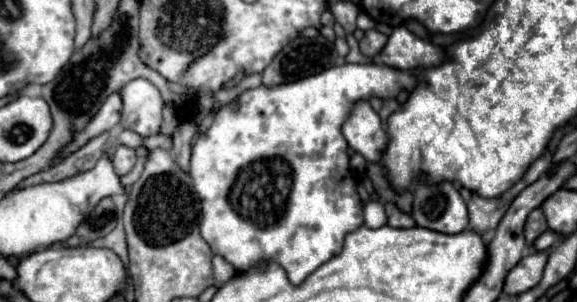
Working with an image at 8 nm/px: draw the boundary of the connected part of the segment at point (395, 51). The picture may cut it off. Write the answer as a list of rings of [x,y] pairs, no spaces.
[[[397,26],[383,50],[377,54],[377,60],[381,64],[399,70],[413,70],[417,66],[437,66],[443,62],[443,58],[443,48],[417,38],[405,26]]]

